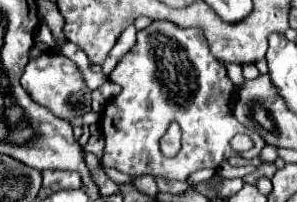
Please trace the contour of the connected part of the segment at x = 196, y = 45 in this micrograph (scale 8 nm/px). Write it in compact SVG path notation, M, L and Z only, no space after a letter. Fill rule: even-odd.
M154 20L148 28L138 32L136 46L116 64L112 74L108 76L112 82L122 86L120 96L112 98L100 120L100 130L106 138L104 154L102 154L102 166L106 168L116 168L132 178L150 174L154 178L168 178L168 180L180 180L186 182L188 176L200 168L218 168L220 162L228 160L234 156L234 150L230 146L232 136L246 132L254 148L244 152L244 158L256 158L260 150L266 146L266 142L260 138L260 134L240 126L240 122L234 118L230 110L230 98L234 92L234 84L226 74L226 68L222 62L218 62L210 50L204 34L198 28L182 28L176 26L174 22L164 22L164 20ZM176 120L182 128L182 150L174 158L166 158L160 152L160 138L166 134L170 122Z

